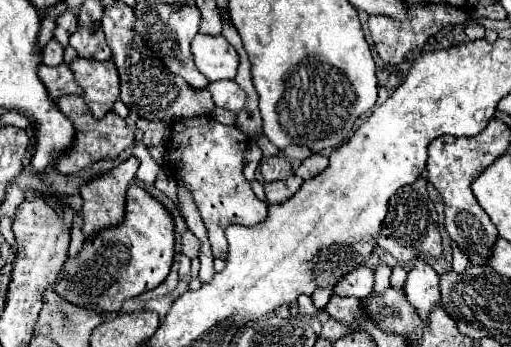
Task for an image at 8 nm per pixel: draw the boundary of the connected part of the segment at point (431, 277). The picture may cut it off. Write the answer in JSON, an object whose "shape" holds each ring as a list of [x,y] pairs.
{"shape":[[[415,258],[411,270],[407,272],[403,290],[407,294],[407,300],[417,308],[417,314],[423,320],[427,320],[427,314],[431,312],[431,308],[435,308],[437,302],[441,300],[439,276],[431,268],[431,264],[423,258]]]}

